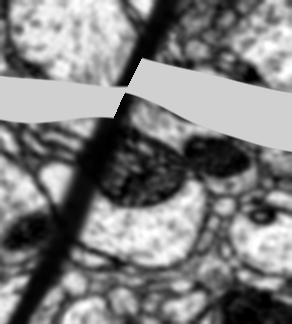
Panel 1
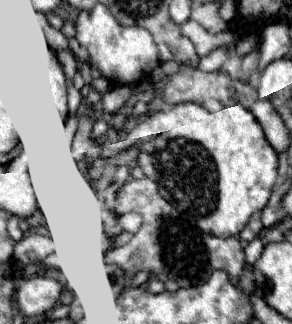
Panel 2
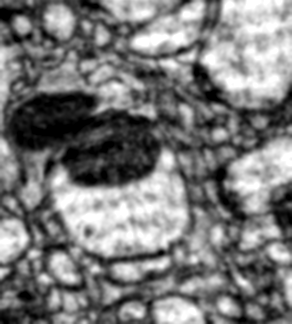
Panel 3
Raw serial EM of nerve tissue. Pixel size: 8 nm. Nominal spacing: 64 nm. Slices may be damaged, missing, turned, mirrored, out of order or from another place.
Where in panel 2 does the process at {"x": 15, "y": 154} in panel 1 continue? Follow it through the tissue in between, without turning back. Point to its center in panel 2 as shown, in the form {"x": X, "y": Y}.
{"x": 47, "y": 0}

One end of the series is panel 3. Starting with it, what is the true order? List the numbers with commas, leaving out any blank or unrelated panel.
3, 2, 1

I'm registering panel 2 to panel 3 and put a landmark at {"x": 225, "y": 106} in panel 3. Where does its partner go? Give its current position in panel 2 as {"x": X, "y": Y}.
{"x": 69, "y": 104}

